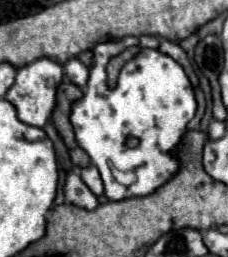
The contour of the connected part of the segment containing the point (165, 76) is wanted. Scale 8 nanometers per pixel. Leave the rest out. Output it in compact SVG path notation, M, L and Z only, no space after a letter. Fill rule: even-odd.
M103 37L93 47L93 65L89 67L89 79L83 89L83 97L71 105L71 125L75 131L77 145L89 155L91 163L99 169L105 197L111 201L121 201L129 197L143 197L167 183L179 163L173 159L171 149L181 141L187 131L187 123L193 119L197 103L193 87L179 63L169 55L163 55L159 49L143 49L137 57L127 61L117 77L115 87L109 87L107 81L107 63L111 57L119 55L125 47L137 45L139 39L129 37ZM137 137L137 147L127 147L127 139ZM109 161L113 163L141 163L135 169L137 181L129 187L119 185L111 171Z

